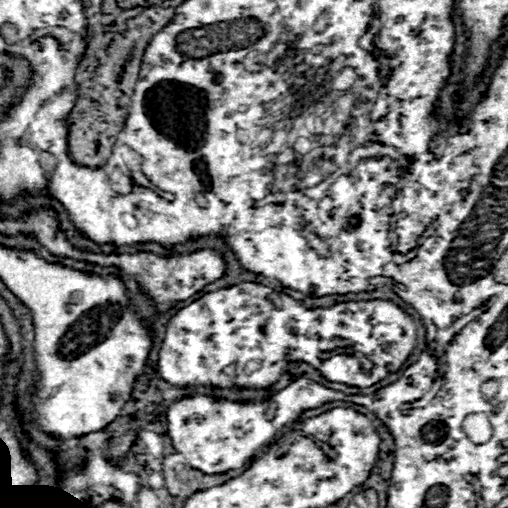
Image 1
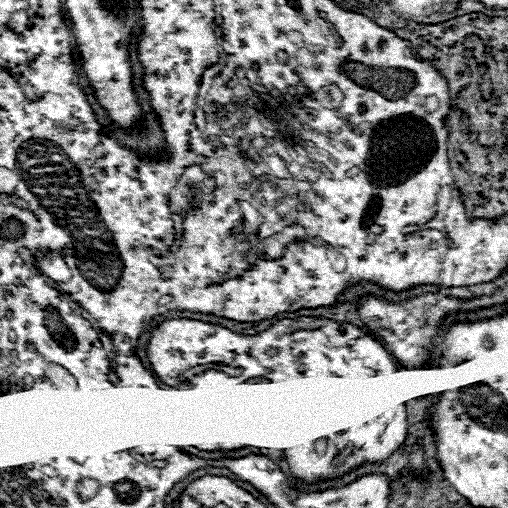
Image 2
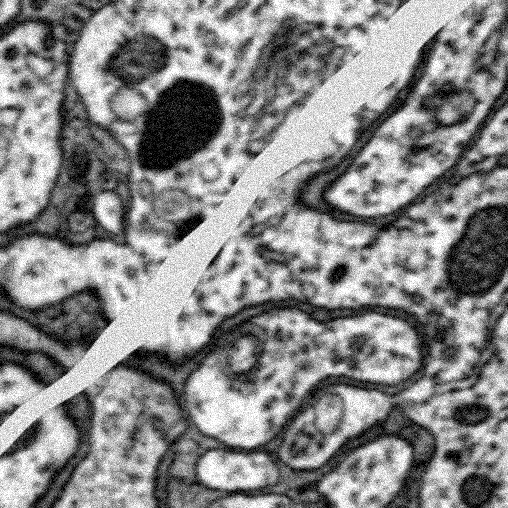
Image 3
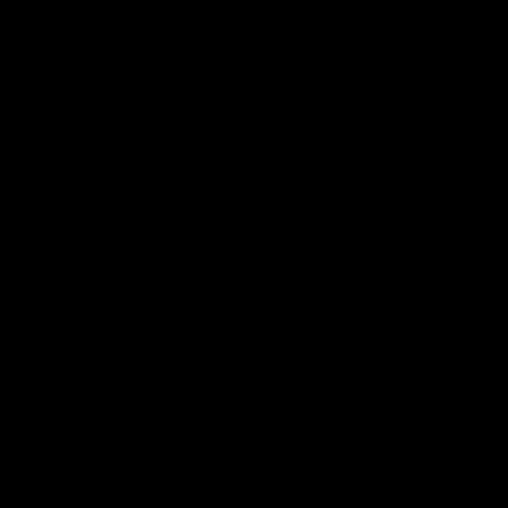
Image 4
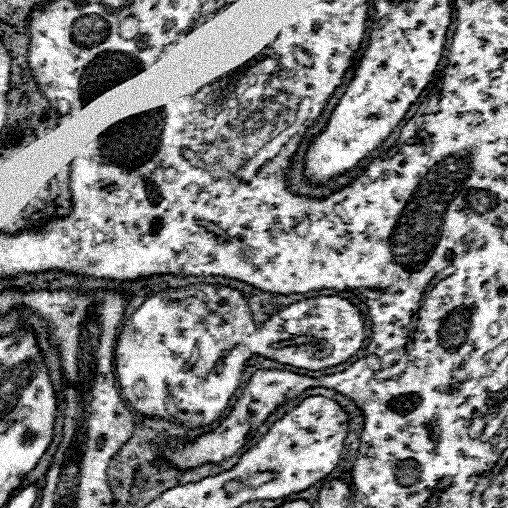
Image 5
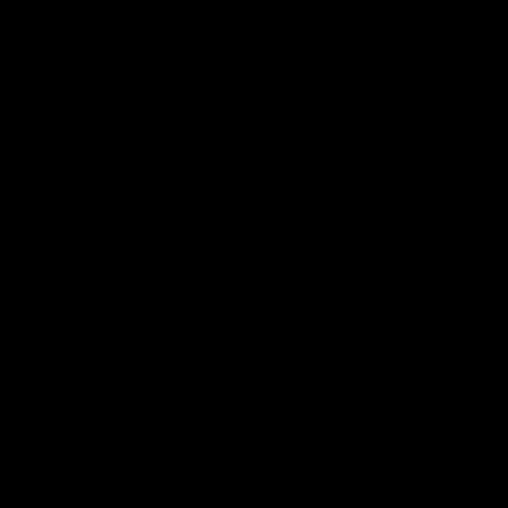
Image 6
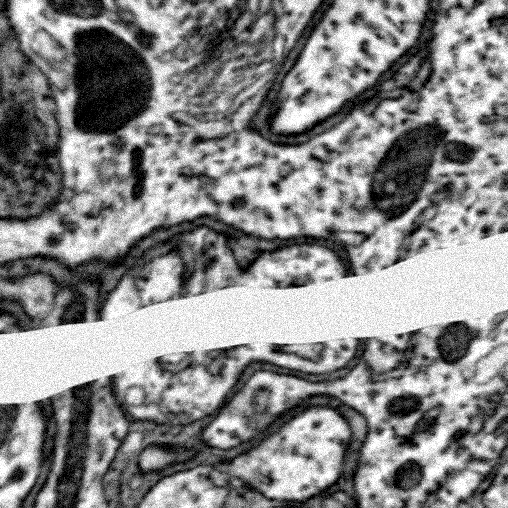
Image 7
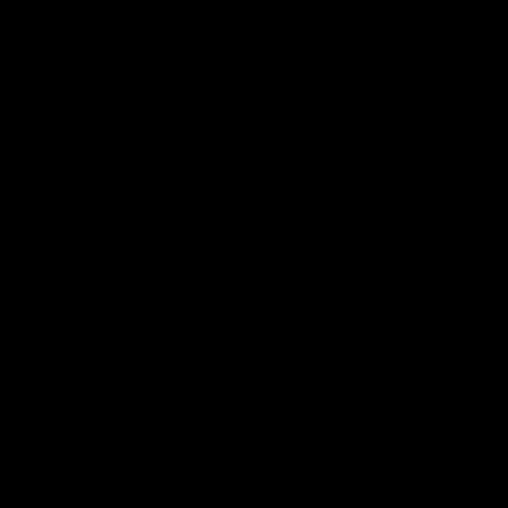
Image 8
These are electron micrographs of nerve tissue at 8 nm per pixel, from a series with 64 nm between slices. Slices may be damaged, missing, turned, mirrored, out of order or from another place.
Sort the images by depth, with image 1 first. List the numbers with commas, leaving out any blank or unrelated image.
1, 2, 5, 7, 3

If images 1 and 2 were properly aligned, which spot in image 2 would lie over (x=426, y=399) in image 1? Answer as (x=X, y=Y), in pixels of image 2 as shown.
(x=138, y=457)

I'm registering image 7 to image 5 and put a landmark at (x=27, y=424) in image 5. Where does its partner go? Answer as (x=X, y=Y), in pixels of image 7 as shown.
(x=26, y=448)

